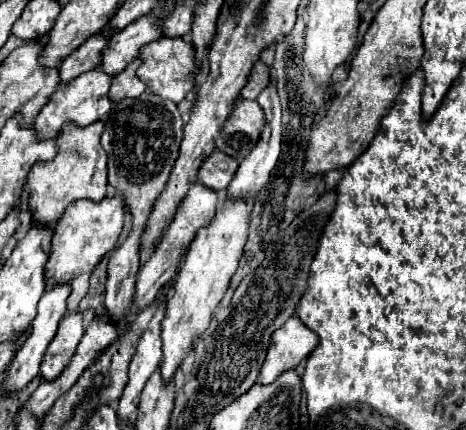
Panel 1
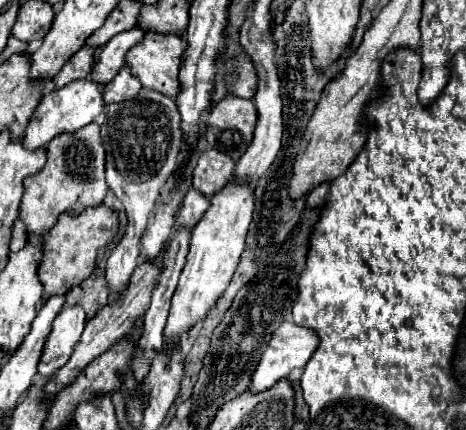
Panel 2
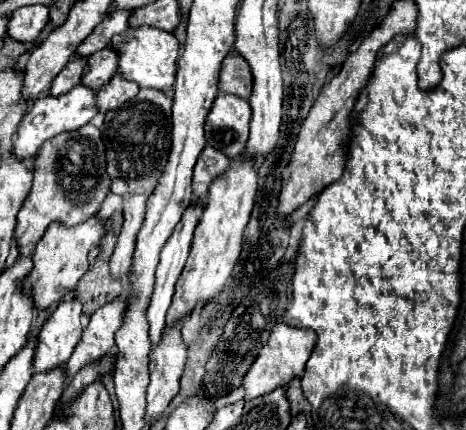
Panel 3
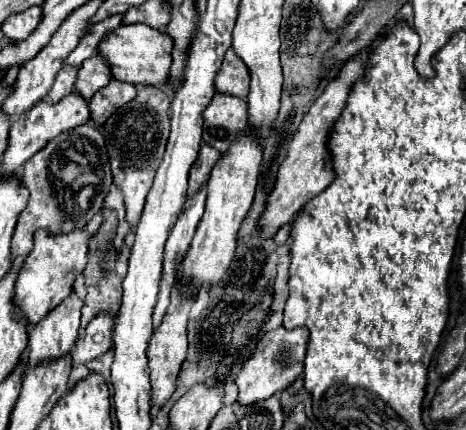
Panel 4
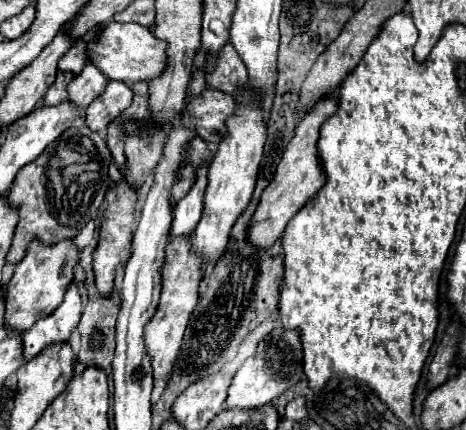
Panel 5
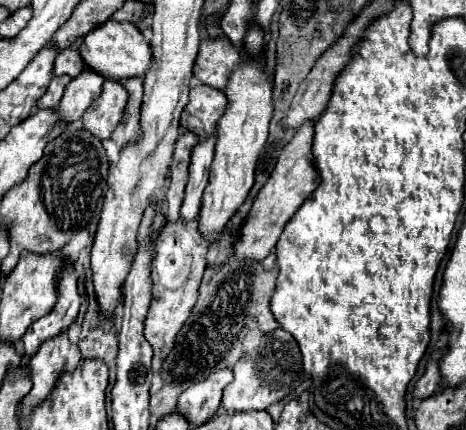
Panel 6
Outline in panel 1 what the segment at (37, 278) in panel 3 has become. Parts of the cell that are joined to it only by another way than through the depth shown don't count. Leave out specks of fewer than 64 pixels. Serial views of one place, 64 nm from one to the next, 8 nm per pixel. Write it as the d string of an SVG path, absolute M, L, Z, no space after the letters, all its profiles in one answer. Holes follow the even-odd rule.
M120 194L112 198L104 198L100 202L82 200L70 204L62 218L56 222L54 238L52 238L52 254L46 262L46 278L54 278L54 282L70 282L78 274L92 272L94 266L114 248L126 214L126 200Z

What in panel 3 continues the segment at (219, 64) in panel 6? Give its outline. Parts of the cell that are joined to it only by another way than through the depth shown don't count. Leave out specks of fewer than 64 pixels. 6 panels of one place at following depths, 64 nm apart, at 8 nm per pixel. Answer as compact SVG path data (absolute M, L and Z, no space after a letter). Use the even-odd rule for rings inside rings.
M232 52L224 58L218 88L240 98L248 98L252 94L252 72L248 68L248 62L240 54Z

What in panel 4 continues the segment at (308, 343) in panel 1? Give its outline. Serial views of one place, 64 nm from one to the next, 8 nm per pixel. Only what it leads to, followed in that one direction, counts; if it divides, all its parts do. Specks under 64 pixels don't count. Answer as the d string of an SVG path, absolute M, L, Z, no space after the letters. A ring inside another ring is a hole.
M280 326L272 332L266 332L262 342L256 348L252 360L248 360L236 376L236 384L240 388L238 402L252 404L256 400L266 400L272 394L288 388L304 370L306 348L308 348L308 330L306 328L288 330L288 328Z

